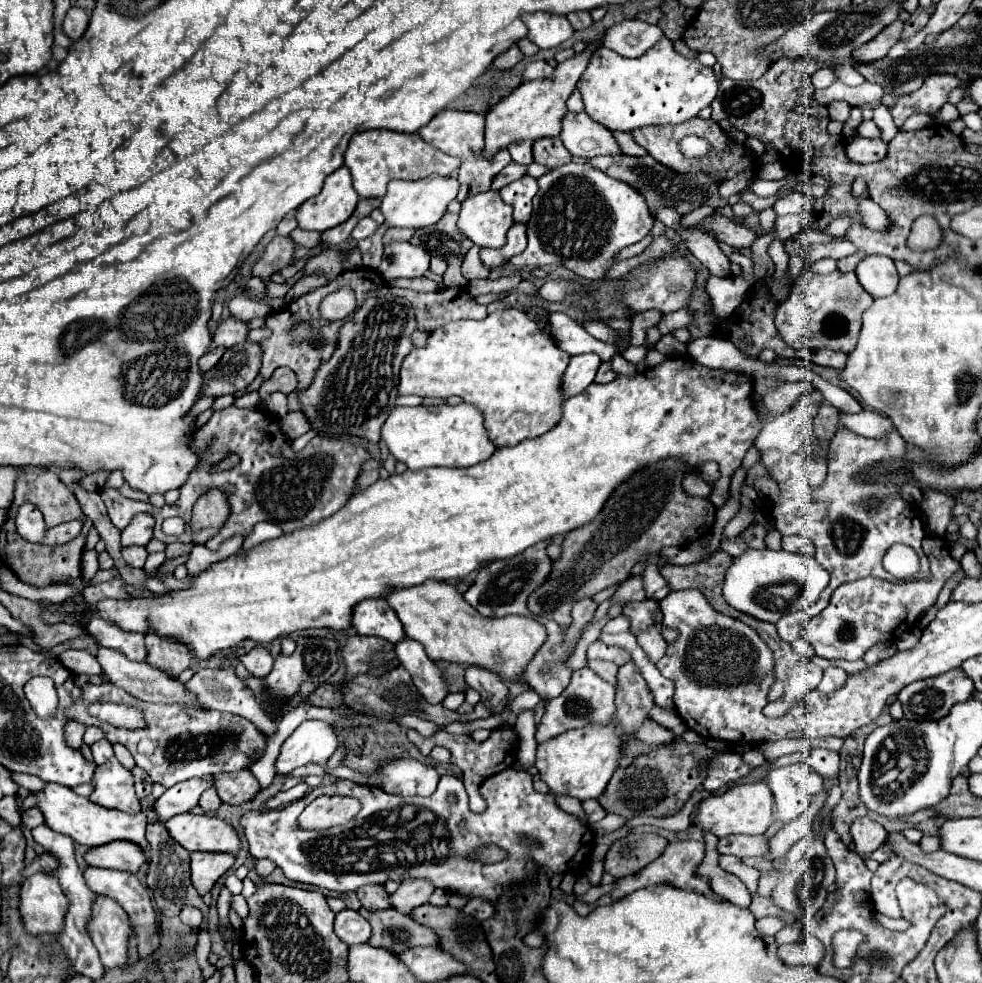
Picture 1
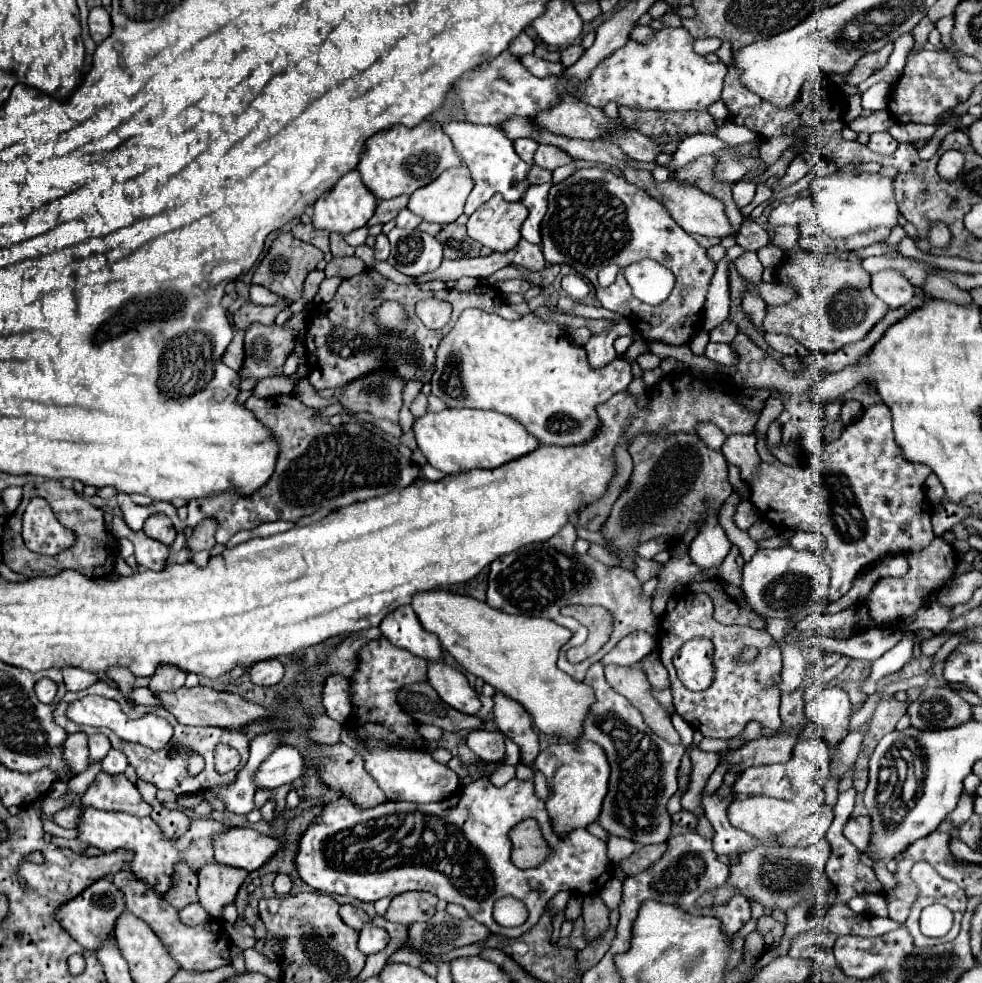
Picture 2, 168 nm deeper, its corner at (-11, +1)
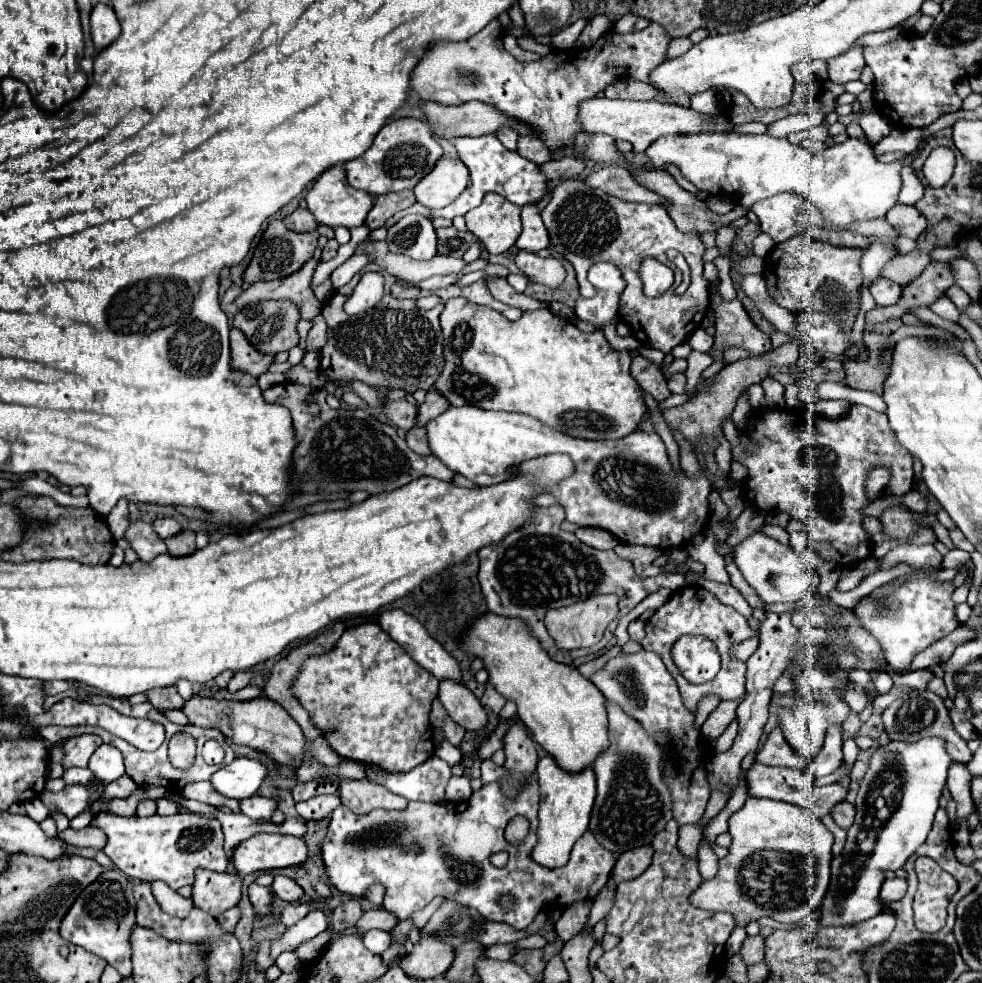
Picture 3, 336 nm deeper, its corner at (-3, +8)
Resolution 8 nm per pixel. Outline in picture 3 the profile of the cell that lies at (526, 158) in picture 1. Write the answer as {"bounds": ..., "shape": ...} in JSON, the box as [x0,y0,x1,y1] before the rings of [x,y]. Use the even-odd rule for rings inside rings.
{"bounds":[496,127,518,149],"shape":[[[500,127],[498,131],[496,131],[496,137],[502,141],[502,145],[504,147],[508,147],[508,149],[516,149],[516,143],[518,143],[518,133],[512,129],[512,127]]]}

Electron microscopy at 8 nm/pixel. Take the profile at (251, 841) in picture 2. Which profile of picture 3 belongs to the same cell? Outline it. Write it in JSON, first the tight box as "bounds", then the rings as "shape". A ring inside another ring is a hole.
{"bounds":[232,833,308,875],"shape":[[[258,833],[236,847],[236,863],[232,865],[242,875],[248,875],[256,871],[296,867],[306,863],[306,859],[308,847],[302,837]]]}

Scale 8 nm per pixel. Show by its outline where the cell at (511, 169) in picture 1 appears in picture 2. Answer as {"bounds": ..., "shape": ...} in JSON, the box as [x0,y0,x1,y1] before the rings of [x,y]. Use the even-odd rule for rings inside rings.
{"bounds":[526,166,552,184],"shape":[[[532,166],[528,176],[526,176],[526,182],[528,184],[542,184],[542,182],[552,182],[552,172],[550,170],[544,170],[540,166]]]}

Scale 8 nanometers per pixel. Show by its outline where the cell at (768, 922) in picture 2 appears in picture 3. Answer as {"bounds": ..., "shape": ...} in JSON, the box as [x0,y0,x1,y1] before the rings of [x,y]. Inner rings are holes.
{"bounds":[740,935,764,967],"shape":[[[762,935],[746,937],[740,955],[742,955],[742,959],[748,967],[756,965],[756,963],[762,963],[764,961],[764,937]]]}

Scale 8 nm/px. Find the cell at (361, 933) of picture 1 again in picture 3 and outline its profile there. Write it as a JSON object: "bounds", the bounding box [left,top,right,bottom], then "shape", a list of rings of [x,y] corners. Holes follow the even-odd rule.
{"bounds":[362,931,392,953],"shape":[[[368,931],[368,935],[364,935],[362,941],[370,951],[376,951],[376,953],[384,953],[392,943],[390,933],[386,931]]]}

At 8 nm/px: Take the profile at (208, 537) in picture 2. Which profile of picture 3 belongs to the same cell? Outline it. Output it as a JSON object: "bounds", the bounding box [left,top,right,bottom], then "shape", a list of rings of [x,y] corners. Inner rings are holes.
{"bounds":[166,531,196,557],"shape":[[[182,531],[182,535],[174,535],[166,539],[166,547],[168,553],[172,557],[186,557],[192,555],[196,551],[196,543],[194,543],[196,535],[192,531]]]}

